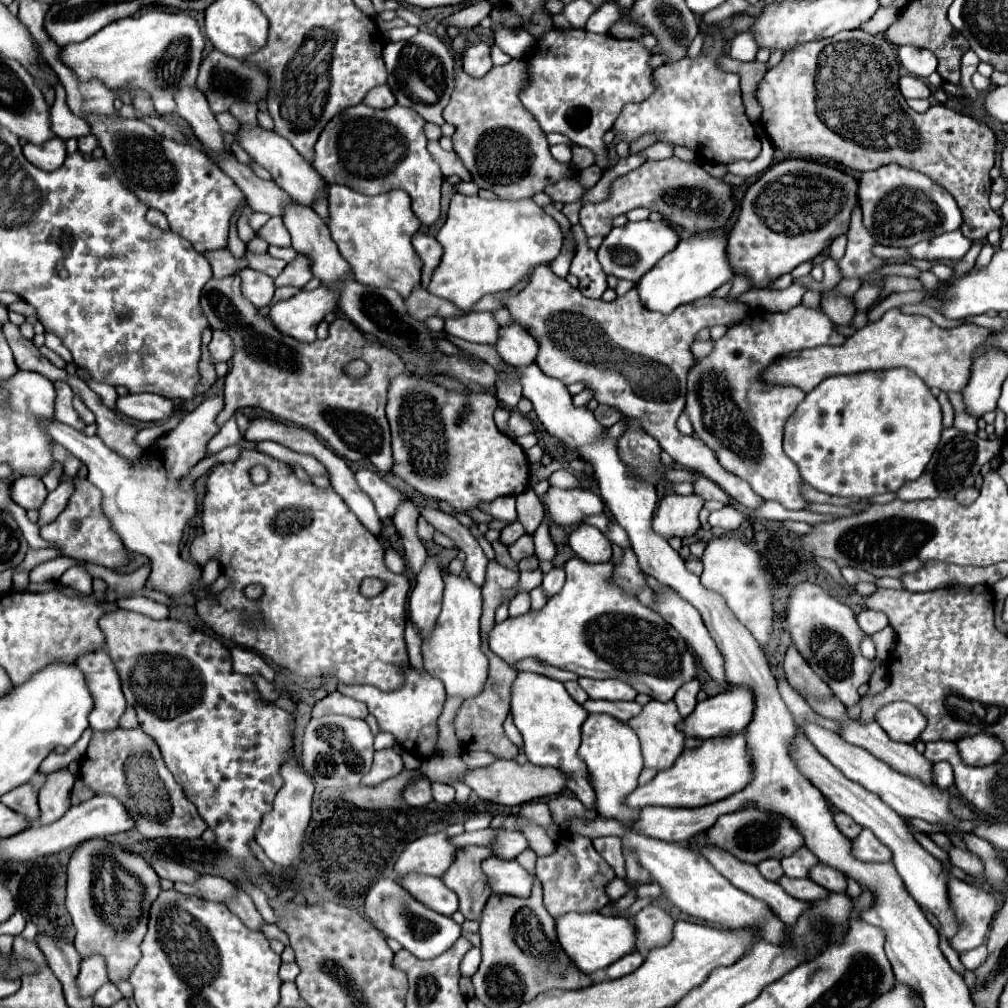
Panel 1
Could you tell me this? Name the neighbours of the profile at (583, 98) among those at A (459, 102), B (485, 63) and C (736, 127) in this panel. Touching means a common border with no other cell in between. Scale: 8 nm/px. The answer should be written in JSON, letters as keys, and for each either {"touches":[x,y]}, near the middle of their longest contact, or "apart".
{"A":{"touches":[522,102]},"B":"apart","C":{"touches":[635,103]}}

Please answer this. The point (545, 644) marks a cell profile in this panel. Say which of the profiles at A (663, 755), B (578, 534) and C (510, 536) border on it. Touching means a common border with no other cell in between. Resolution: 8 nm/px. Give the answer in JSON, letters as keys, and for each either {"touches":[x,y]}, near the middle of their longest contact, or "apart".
{"A":{"touches":[661,700]},"B":{"touches":[591,562]},"C":"apart"}

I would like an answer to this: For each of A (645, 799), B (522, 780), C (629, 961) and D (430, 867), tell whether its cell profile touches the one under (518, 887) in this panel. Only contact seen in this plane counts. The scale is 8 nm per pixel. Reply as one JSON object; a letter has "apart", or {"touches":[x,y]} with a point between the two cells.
{"A":"apart","B":"apart","C":"apart","D":"apart"}

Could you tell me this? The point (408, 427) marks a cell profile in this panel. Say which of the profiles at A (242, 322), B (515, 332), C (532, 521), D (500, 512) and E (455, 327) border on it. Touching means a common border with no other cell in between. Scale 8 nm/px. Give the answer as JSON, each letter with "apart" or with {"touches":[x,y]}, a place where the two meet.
{"A":{"touches":[388,421]},"B":"apart","C":{"touches":[523,491]},"D":{"touches":[496,498]},"E":"apart"}

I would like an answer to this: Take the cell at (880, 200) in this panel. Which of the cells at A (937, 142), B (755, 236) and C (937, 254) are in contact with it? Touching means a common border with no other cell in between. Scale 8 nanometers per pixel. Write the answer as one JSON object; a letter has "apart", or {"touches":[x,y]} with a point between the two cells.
{"A":{"touches":[929,178]},"B":{"touches":[857,193]},"C":{"touches":[933,236]}}

